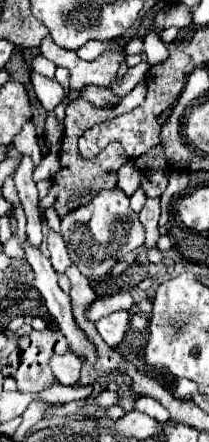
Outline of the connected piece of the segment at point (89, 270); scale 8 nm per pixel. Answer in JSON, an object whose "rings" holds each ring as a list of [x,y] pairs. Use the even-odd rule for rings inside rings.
{"rings":[[[116,187],[100,191],[100,195],[92,199],[92,203],[72,211],[72,215],[66,215],[62,219],[62,237],[66,241],[70,257],[80,269],[80,273],[90,281],[106,279],[116,265],[116,255],[134,251],[144,245],[144,227],[138,221],[138,215],[128,207],[128,203],[130,199]],[[110,251],[118,253],[110,255]]]}

